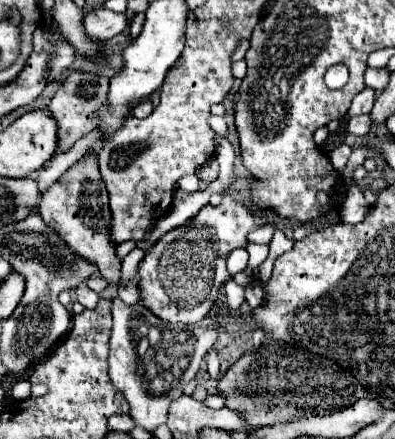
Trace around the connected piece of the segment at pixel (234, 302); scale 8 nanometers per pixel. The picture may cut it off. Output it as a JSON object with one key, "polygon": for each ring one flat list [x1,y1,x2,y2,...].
{"polygon":[[228,280,224,286,224,302,220,304,220,312,230,312,240,308,244,302,244,286,238,286,234,280]]}

